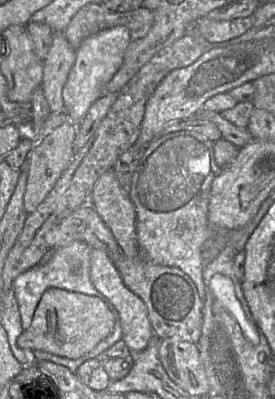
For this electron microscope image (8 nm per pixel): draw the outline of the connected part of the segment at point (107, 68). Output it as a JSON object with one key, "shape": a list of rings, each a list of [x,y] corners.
{"shape":[[[127,27],[105,29],[84,39],[75,50],[75,63],[62,89],[64,109],[76,127],[90,106],[105,94],[105,86],[121,67],[131,36]]]}

